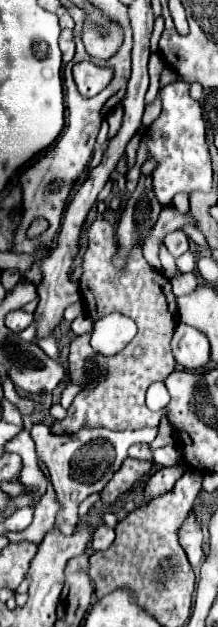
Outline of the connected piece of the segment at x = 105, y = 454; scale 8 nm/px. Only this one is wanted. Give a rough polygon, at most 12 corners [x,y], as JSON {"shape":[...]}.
{"shape":[[33,425],[71,535],[77,505],[99,493],[133,443],[155,429],[79,429],[53,435]]}

